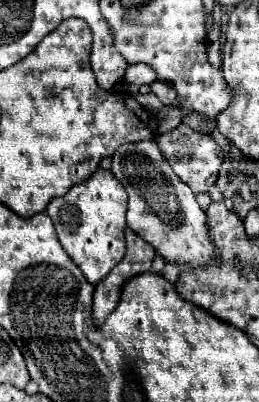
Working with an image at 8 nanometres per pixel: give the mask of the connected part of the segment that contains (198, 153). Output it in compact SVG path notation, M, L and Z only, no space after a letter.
M180 124L172 132L162 134L156 142L158 142L162 154L166 156L166 160L172 164L172 170L176 172L176 176L180 176L182 182L186 182L194 194L208 192L208 188L216 182L216 176L218 176L218 170L222 164L222 148L210 136L194 132L186 124Z

